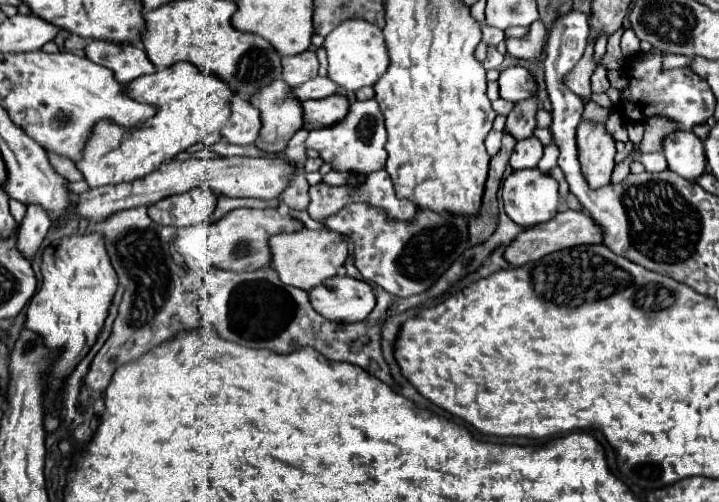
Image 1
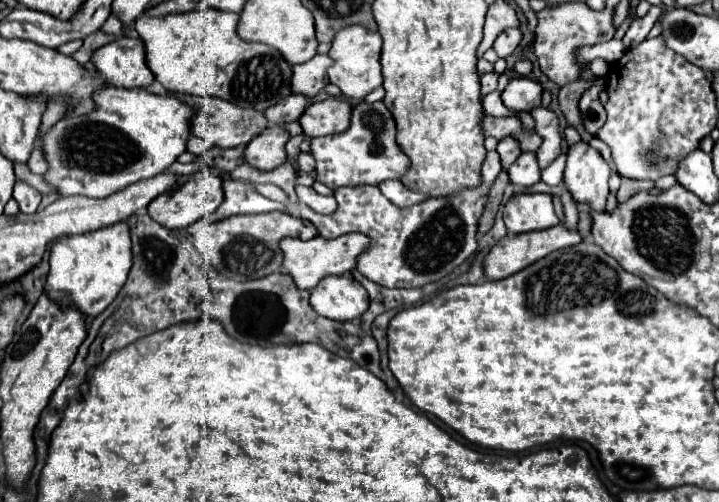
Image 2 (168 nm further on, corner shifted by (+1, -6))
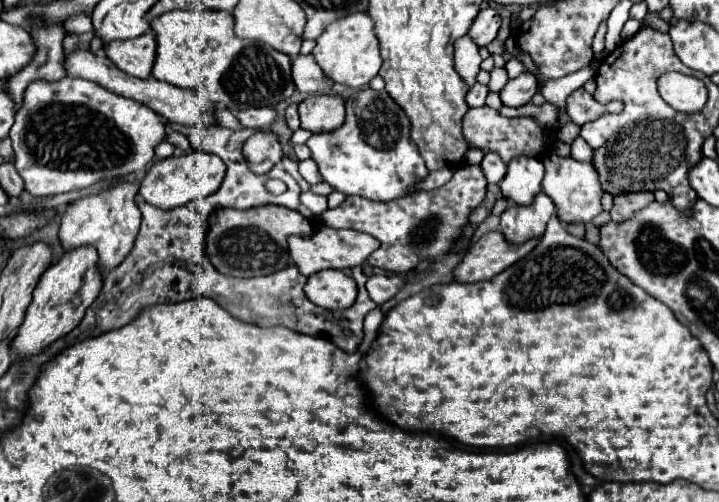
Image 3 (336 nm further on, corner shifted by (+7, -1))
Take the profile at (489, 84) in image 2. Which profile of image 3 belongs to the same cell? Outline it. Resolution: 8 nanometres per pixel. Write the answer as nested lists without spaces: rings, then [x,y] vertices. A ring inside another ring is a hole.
[[[476,83],[468,95],[466,95],[466,103],[468,107],[482,107],[484,101],[486,101],[486,95],[488,95],[488,87],[482,85],[482,83]]]

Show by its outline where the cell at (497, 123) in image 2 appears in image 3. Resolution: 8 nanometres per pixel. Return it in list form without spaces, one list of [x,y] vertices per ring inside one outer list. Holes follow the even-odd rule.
[[[478,107],[470,109],[464,115],[464,125],[462,125],[462,135],[466,137],[470,149],[480,149],[484,153],[498,153],[500,159],[508,165],[510,159],[526,155],[526,157],[544,157],[548,153],[548,141],[544,137],[544,129],[534,121],[534,117],[502,117],[498,111],[490,107]]]

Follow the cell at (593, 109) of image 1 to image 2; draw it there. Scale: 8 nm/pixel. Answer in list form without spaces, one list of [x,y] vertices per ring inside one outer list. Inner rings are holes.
[[[570,82],[562,86],[558,93],[558,101],[560,109],[565,116],[568,124],[574,124],[574,128],[578,130],[582,140],[590,140],[592,136],[586,132],[584,124],[582,124],[582,116],[580,116],[580,108],[578,108],[578,100],[582,96],[582,92],[588,88],[588,82]]]

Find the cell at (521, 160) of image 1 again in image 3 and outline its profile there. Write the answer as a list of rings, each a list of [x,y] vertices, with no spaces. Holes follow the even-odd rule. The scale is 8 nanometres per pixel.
[[[516,157],[508,163],[500,185],[500,195],[514,205],[530,205],[542,191],[544,163],[534,157]]]

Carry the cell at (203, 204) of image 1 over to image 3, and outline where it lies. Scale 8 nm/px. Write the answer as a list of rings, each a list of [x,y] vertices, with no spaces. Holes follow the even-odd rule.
[[[192,151],[188,155],[176,153],[172,157],[166,157],[166,159],[152,163],[146,169],[146,175],[140,183],[140,195],[148,203],[152,203],[160,209],[174,209],[174,207],[186,205],[194,199],[212,195],[220,187],[224,173],[226,173],[226,167],[224,167],[222,159],[218,159],[216,155],[210,155],[206,151]]]

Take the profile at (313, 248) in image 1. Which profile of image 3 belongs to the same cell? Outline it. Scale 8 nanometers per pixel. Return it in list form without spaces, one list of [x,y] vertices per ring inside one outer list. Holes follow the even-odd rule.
[[[320,227],[308,239],[290,237],[288,245],[290,245],[290,257],[298,265],[300,273],[306,277],[324,269],[350,269],[350,267],[362,265],[370,257],[370,253],[374,253],[380,247],[378,239],[374,239],[368,233],[358,233],[352,229],[330,229],[330,227]]]

